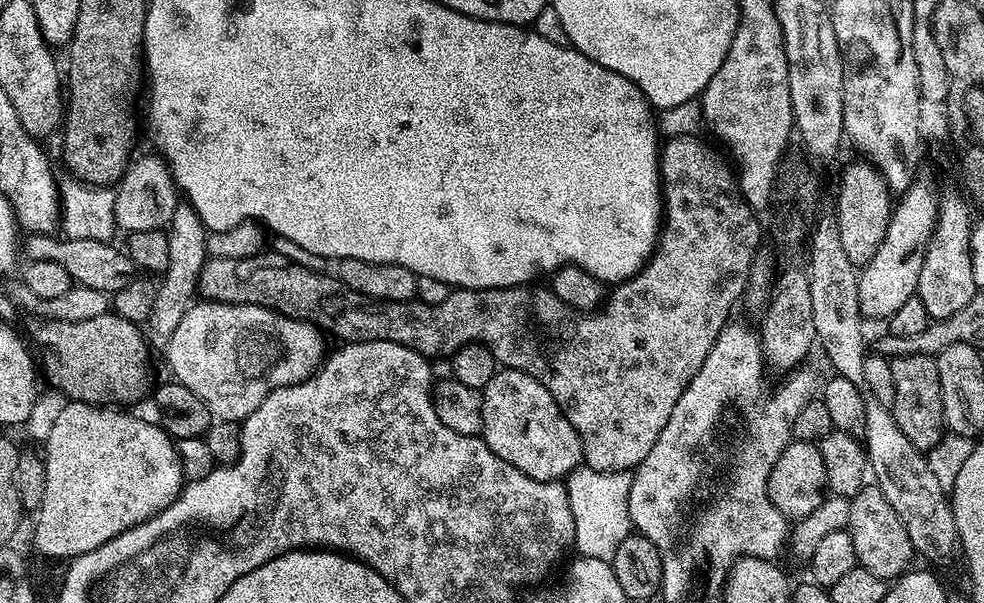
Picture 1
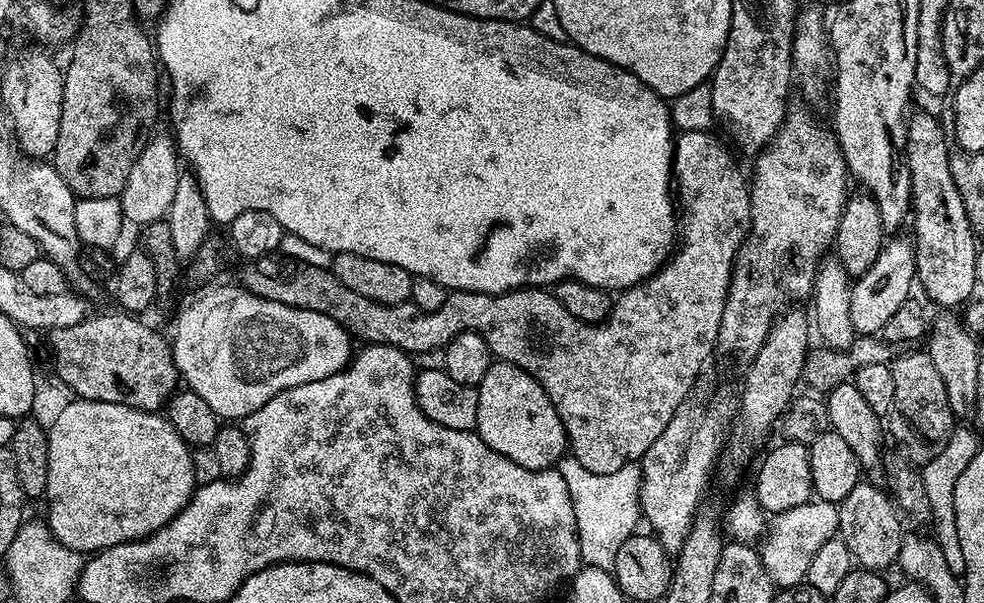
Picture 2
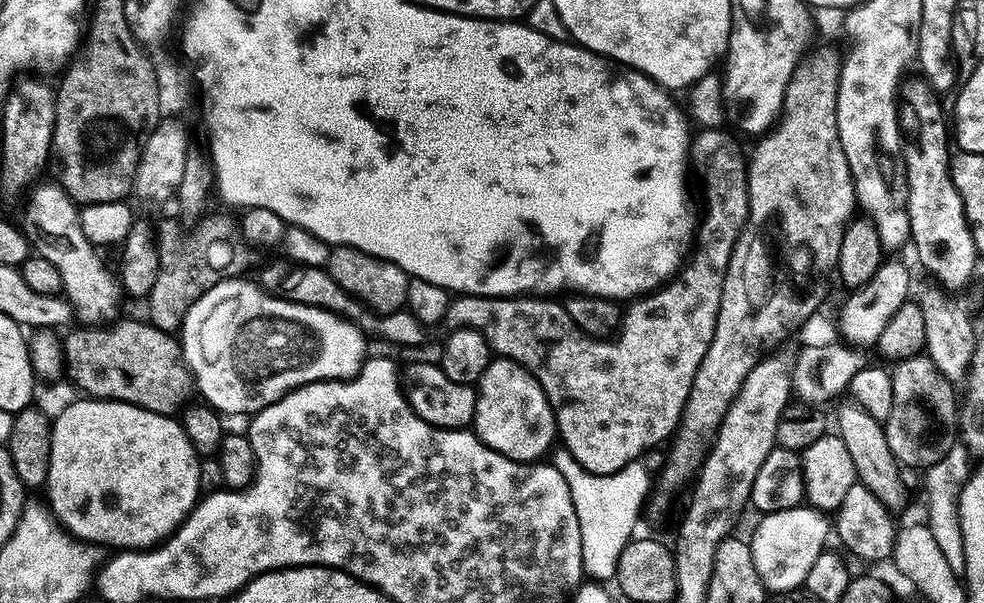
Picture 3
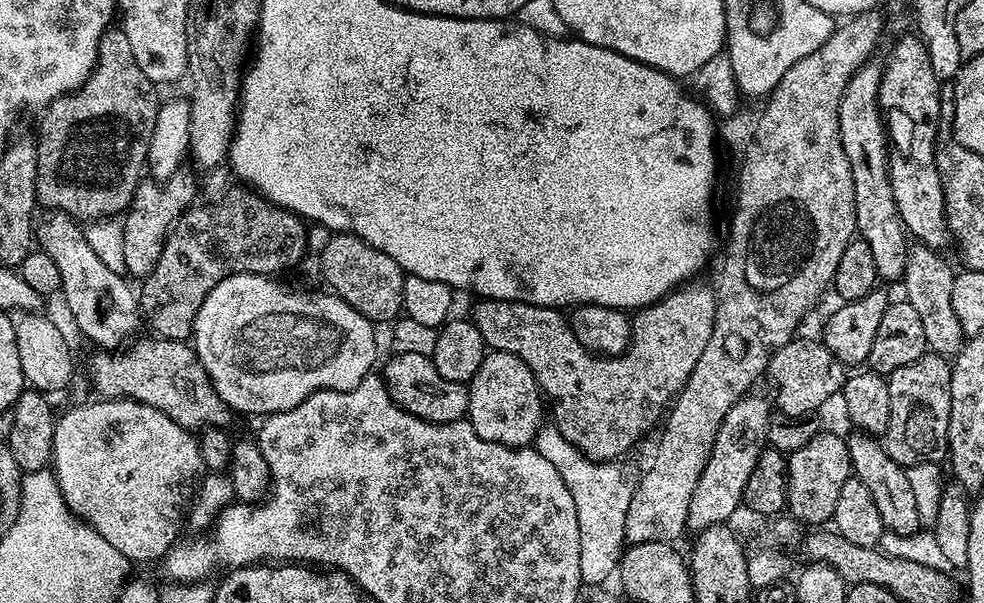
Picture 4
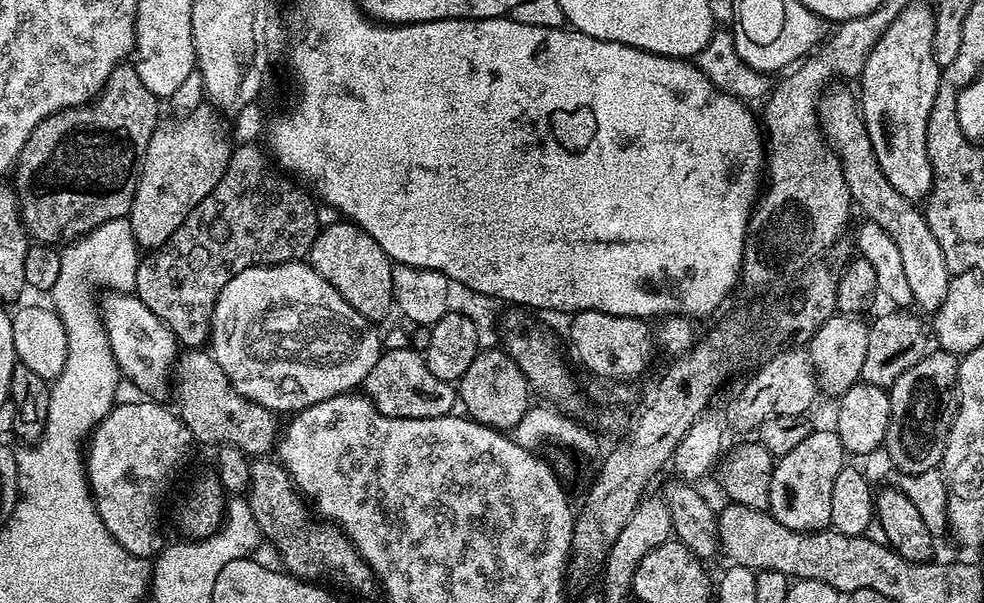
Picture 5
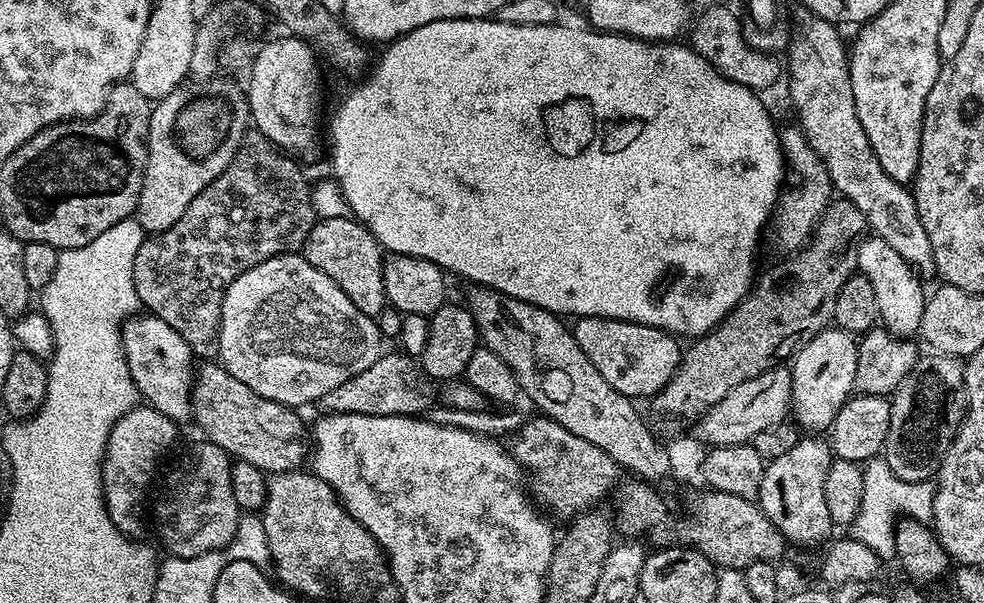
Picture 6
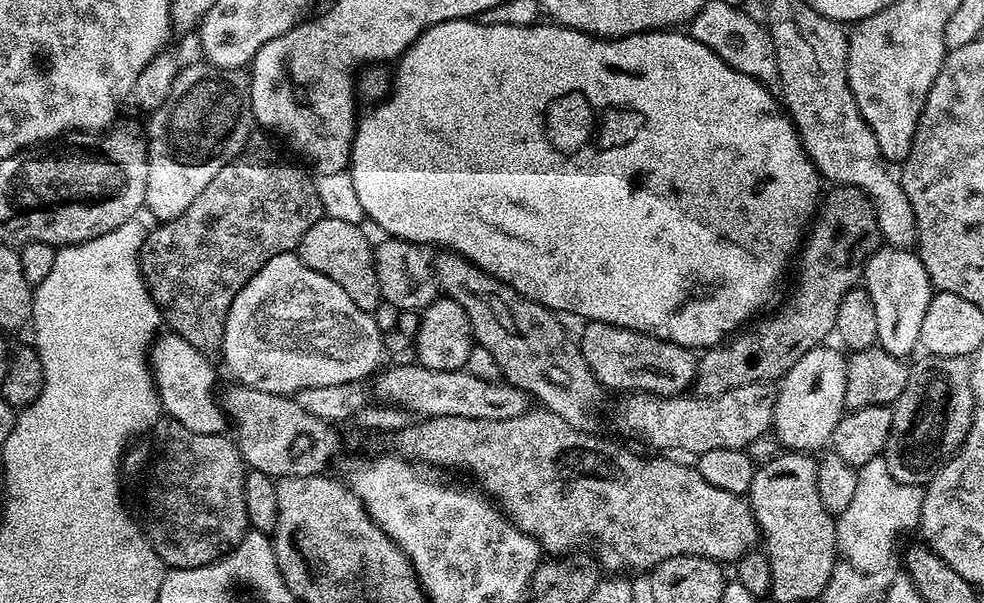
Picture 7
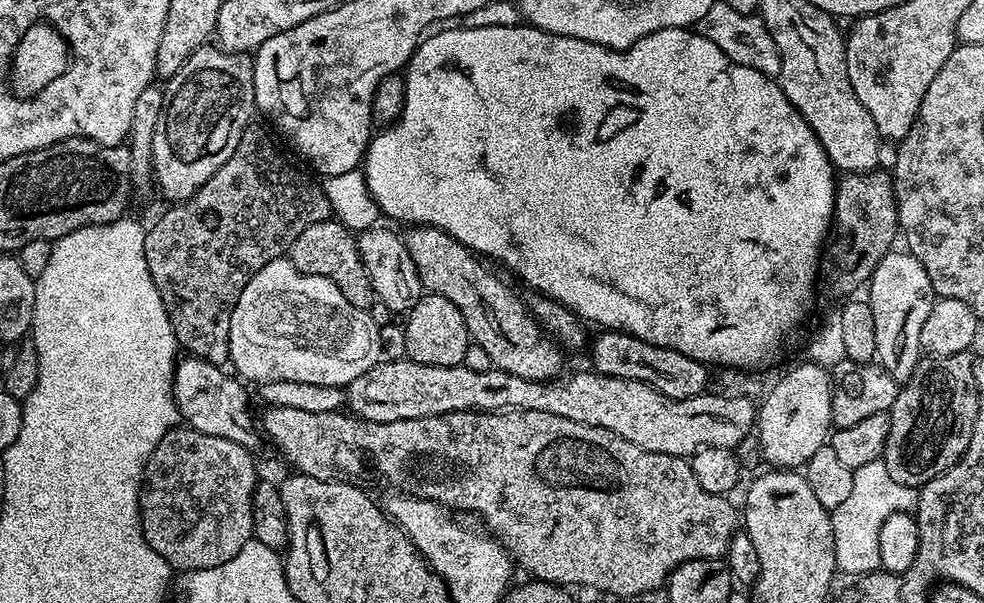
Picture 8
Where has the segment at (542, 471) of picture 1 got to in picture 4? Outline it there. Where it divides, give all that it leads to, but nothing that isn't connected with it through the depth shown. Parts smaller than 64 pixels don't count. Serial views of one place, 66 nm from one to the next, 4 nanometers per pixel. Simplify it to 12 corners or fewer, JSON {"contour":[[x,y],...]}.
{"contour":[[489,351],[468,381],[478,438],[526,448],[546,416],[530,366]]}

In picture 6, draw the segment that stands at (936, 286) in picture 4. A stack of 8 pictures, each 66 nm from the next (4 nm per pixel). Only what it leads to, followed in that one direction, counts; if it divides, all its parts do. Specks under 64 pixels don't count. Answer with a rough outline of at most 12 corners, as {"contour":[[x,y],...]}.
{"contour":[[803,6],[786,48],[798,126],[833,189],[921,277],[911,191],[858,122],[841,29]]}

